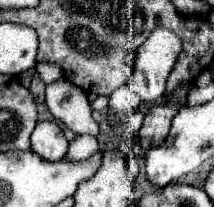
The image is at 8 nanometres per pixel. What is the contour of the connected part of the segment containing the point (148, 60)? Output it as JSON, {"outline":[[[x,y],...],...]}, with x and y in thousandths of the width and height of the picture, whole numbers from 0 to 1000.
{"outline":[[[734,126],[706,174],[650,222],[640,309],[603,386],[603,425],[668,493],[724,493],[762,464],[780,367],[808,338],[846,232],[846,184],[808,145],[762,126]]]}

